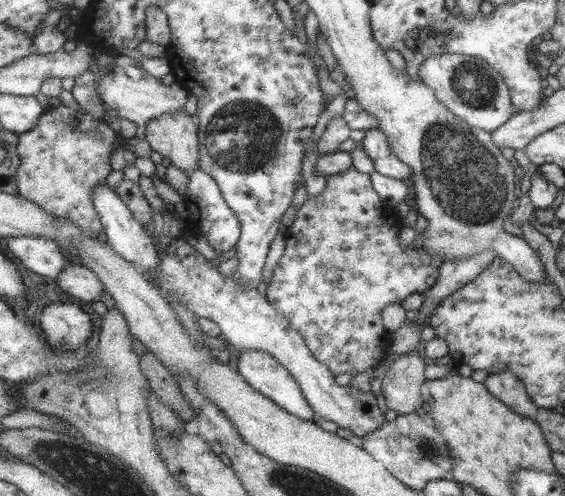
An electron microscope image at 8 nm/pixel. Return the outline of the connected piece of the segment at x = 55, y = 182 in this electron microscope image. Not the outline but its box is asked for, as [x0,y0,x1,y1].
[16,104,123,239]

